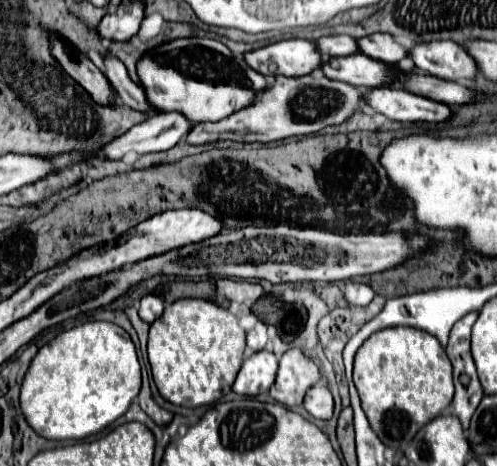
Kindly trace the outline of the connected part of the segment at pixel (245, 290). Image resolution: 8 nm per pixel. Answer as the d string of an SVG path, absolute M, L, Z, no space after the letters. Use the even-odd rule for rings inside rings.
M219 277L217 289L229 301L237 301L237 303L243 303L247 299L257 301L263 295L263 287L259 283L251 283L251 281L243 281L243 279L229 279L229 277Z

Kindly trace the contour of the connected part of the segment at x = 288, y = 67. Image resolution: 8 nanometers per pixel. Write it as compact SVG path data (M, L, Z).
M287 39L267 45L263 49L247 53L245 61L265 77L301 77L313 73L315 69L321 69L323 65L317 43L305 39Z

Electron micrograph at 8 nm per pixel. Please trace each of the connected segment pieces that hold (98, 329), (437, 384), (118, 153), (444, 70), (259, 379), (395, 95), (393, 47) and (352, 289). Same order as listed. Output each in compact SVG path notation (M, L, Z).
M91 321L59 333L39 349L35 361L31 361L27 377L23 379L21 405L29 425L41 437L57 441L83 439L103 431L107 425L119 419L129 409L139 389L141 389L141 365L129 333L109 321Z
M389 327L383 331L373 333L357 351L355 355L355 369L353 369L353 383L359 391L363 411L387 447L405 449L415 433L431 419L441 415L441 411L453 399L453 369L447 353L443 351L441 343L431 335L415 327Z
M157 113L151 119L135 125L127 135L117 137L115 143L103 147L103 155L121 159L129 151L153 153L175 147L187 133L191 123L181 113Z
M431 41L411 49L411 61L421 73L435 75L445 81L477 79L479 67L467 49L455 41Z
M269 351L253 353L243 361L243 367L235 379L233 391L237 395L259 395L267 393L275 381L277 373L277 357Z
M395 87L373 89L365 95L365 101L377 113L401 123L443 123L453 117L449 105Z
M375 33L371 37L363 37L359 39L359 47L361 53L367 53L369 57L387 61L391 65L409 57L409 51L403 45L399 45L389 33Z
M347 281L343 285L343 295L351 305L369 305L371 299L375 297L375 293L369 285L355 283L355 281Z

